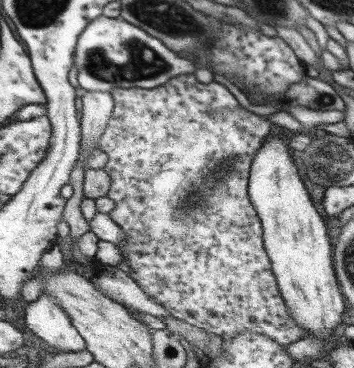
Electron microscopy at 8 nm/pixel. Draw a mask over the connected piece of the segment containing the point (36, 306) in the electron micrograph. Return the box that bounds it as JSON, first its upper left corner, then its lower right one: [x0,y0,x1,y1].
[23,293,86,352]

